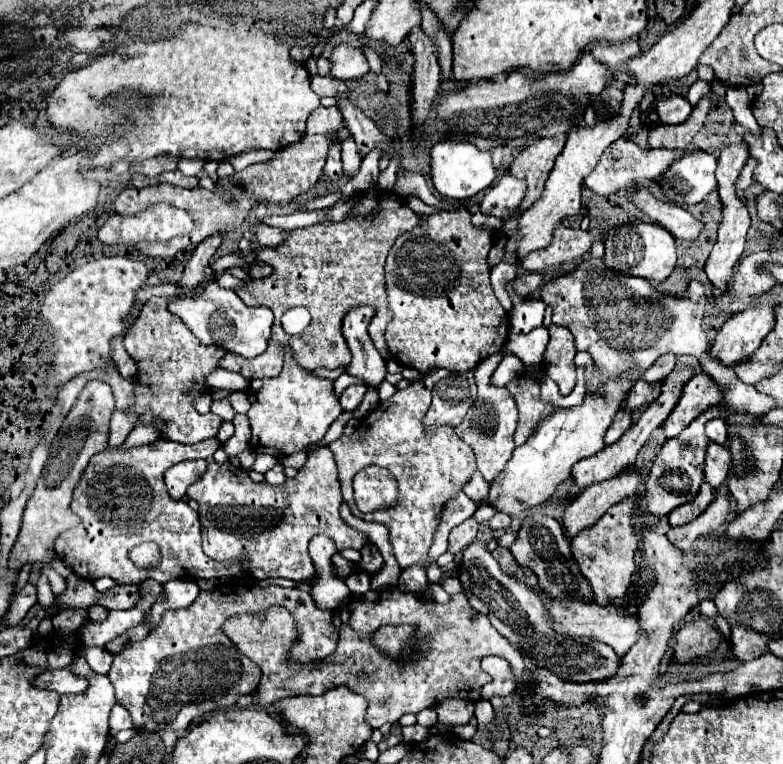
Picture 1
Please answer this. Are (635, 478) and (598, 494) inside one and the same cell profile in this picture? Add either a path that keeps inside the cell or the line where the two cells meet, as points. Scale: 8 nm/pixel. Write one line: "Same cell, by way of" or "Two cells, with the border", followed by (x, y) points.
Same cell, by way of (615, 488)

